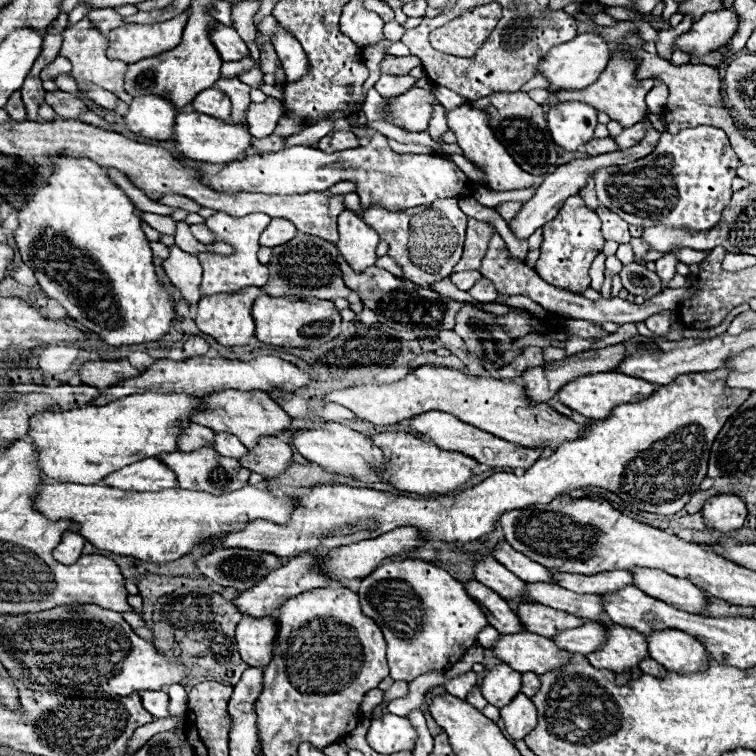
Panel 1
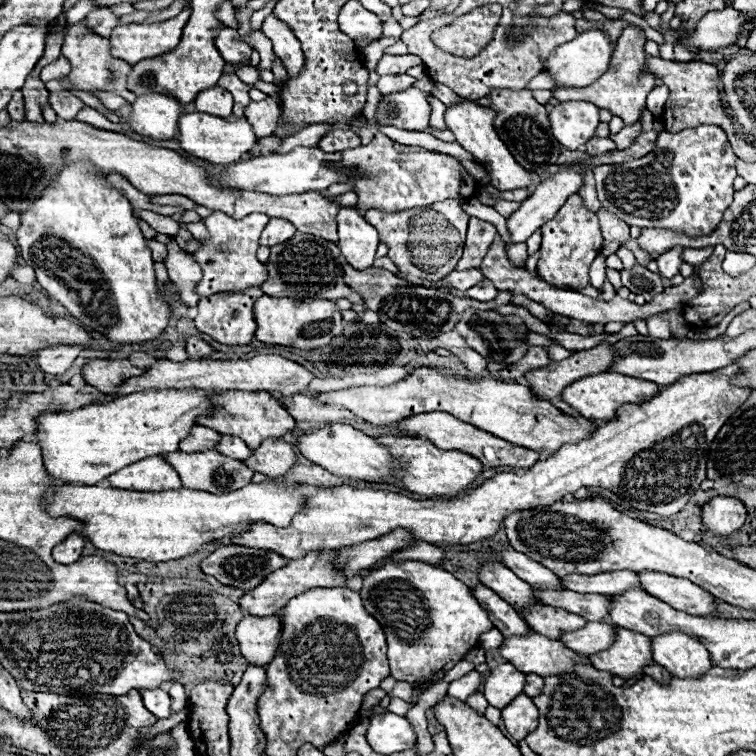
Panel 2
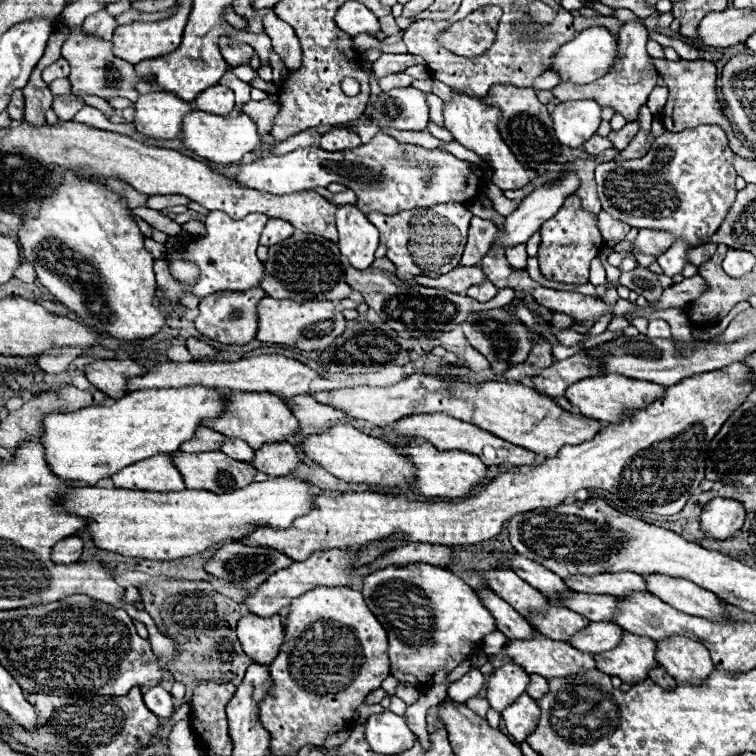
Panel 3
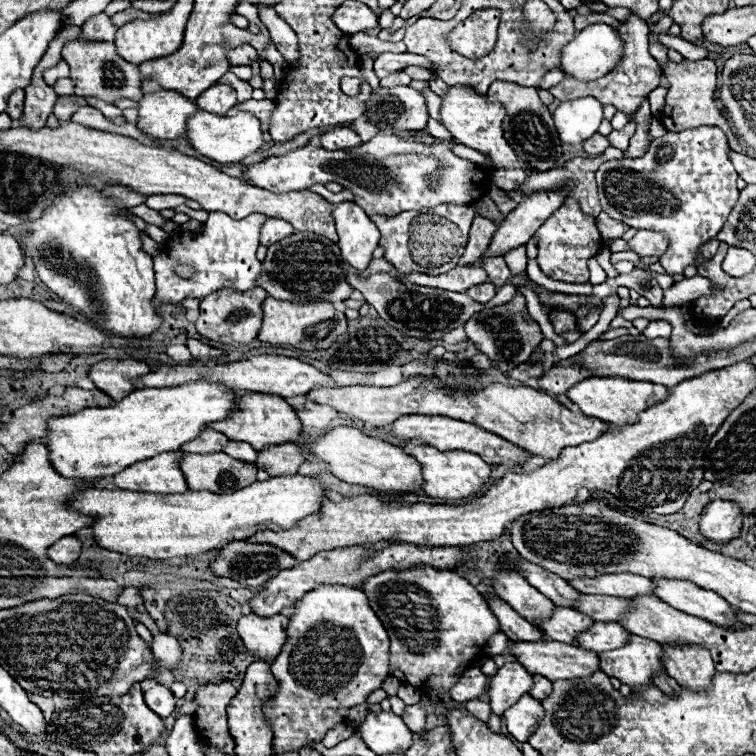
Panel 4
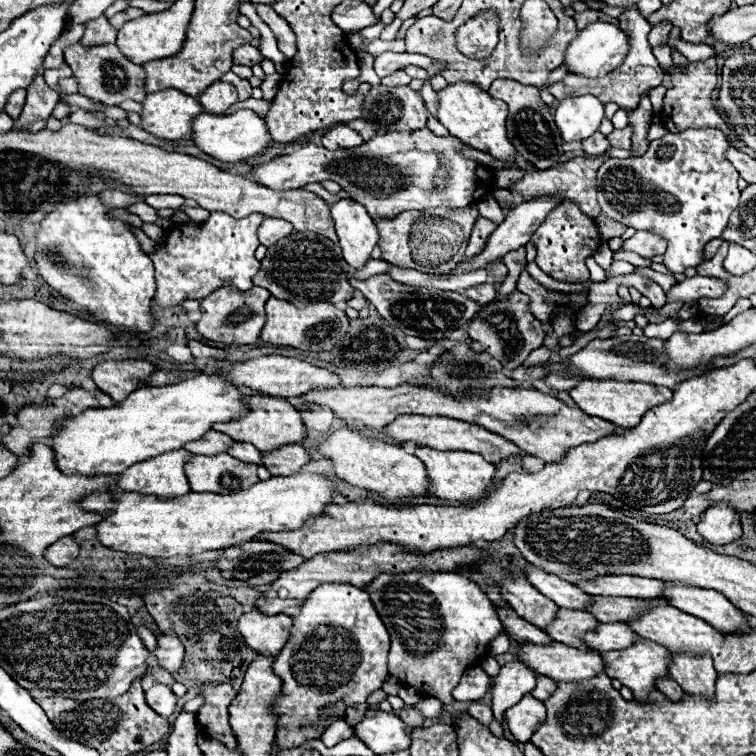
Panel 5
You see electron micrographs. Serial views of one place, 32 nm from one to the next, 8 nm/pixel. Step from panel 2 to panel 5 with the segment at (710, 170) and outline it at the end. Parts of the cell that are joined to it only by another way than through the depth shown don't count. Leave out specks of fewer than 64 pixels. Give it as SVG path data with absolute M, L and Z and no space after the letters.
M686 130L650 142L646 154L608 158L598 168L598 202L602 214L636 230L650 230L668 242L664 266L672 274L696 268L704 260L704 246L720 238L732 210L740 202L738 174L726 160L726 136L720 130Z

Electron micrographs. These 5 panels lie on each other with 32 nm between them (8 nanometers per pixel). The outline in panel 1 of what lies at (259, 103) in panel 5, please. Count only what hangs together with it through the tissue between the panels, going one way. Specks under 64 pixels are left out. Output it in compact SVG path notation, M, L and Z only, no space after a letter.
M268 98L266 102L260 102L260 104L250 104L246 118L248 118L250 132L254 134L254 138L272 134L282 114L284 114L282 102L276 98Z

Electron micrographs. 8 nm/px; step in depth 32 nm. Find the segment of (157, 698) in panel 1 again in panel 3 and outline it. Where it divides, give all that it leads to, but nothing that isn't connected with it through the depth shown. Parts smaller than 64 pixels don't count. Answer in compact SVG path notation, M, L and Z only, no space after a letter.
M160 684L144 692L144 702L158 718L170 718L174 712L172 694L168 690L164 690Z

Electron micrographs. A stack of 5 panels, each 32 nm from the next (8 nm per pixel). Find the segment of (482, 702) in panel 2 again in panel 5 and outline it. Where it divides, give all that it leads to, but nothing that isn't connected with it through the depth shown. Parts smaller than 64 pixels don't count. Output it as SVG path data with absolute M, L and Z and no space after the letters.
M472 704L470 708L468 708L468 714L472 716L472 718L476 718L478 722L482 722L484 726L490 726L490 722L492 722L492 710L486 706L486 704Z

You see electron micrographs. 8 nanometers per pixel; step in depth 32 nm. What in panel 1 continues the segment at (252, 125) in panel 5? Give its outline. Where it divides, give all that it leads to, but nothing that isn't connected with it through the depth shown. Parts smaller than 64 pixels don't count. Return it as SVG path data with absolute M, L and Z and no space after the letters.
M180 112L176 116L176 126L174 126L174 136L172 140L176 142L174 152L184 158L192 160L202 160L210 164L228 164L238 160L246 150L252 146L252 134L248 124L228 124L224 120L198 114L198 112Z

